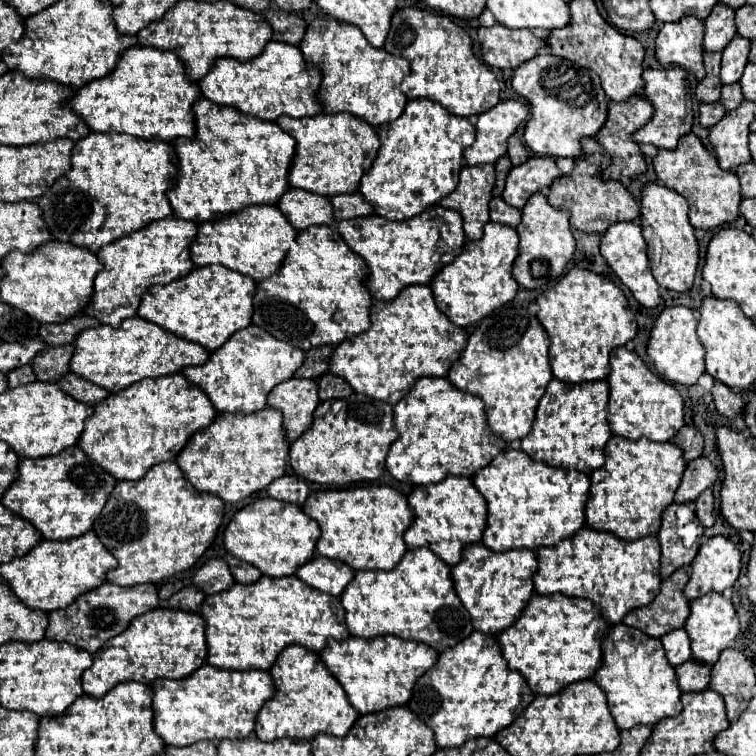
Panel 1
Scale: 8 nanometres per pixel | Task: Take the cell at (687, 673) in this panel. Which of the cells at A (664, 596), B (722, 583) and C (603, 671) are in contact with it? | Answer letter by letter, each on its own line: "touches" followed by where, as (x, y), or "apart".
A: apart
B: apart
C: touches (676, 680)

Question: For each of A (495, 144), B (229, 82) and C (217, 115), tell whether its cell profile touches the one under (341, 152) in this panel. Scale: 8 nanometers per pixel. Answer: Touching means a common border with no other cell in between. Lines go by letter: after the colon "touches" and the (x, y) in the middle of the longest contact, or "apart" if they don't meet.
A: apart
B: touches (296, 116)
C: touches (294, 149)

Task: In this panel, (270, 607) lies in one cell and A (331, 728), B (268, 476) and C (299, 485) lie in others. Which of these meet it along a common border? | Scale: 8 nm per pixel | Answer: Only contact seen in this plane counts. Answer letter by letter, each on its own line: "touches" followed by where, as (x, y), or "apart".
A: touches (290, 645)
B: apart
C: apart

